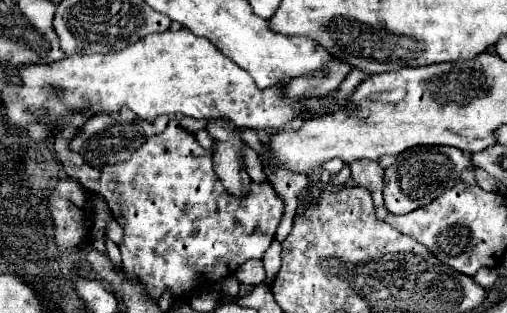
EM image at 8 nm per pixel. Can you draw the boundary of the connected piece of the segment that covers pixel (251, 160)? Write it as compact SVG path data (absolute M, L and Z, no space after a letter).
M250 147L244 149L244 165L248 165L248 175L252 177L252 181L264 183L266 175L264 175L264 171L262 171L262 161L260 161L260 157L256 155L256 151L250 149Z

